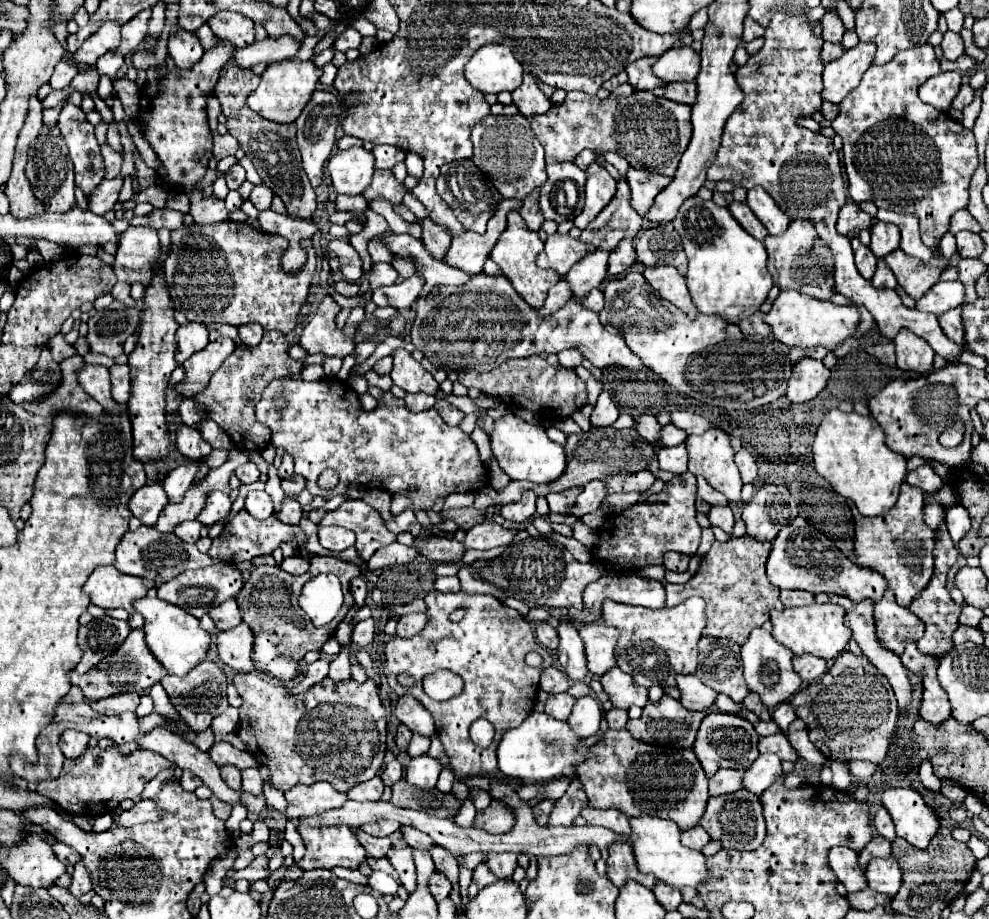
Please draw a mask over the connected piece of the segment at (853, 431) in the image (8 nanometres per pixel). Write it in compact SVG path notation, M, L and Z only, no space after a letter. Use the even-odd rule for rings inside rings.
M838 408L826 412L818 426L812 454L816 472L824 476L840 496L854 500L860 514L878 516L896 504L900 484L906 476L906 458L884 444L884 432L874 418Z

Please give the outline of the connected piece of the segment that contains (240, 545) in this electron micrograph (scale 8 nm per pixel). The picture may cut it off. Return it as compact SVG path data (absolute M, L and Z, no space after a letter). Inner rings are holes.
M240 510L234 518L228 520L222 534L212 540L208 554L216 556L224 562L230 562L230 564L240 564L240 562L250 562L252 558L262 556L262 554L272 554L274 548L278 548L282 542L290 542L298 554L312 558L312 554L304 550L304 540L306 540L306 536L300 530L300 526L288 526L288 524L280 522L276 516L266 518L266 520L256 520L246 510Z

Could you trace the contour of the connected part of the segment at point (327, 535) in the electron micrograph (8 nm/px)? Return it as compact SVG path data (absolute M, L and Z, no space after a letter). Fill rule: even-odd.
M320 526L318 530L320 544L330 552L344 552L348 546L354 546L354 534L340 526Z

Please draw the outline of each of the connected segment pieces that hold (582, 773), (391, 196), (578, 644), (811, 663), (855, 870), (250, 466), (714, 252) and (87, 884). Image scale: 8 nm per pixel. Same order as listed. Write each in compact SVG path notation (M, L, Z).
M626 728L622 730L606 730L604 736L592 746L588 756L582 764L576 766L576 776L584 786L584 792L588 796L588 804L592 808L616 808L624 814L632 816L656 816L666 818L678 824L680 830L694 828L698 820L702 818L706 810L708 800L708 778L692 750L680 750L680 748L666 748L666 746L652 746L642 740L636 740L630 736Z
M374 170L372 184L364 190L364 198L370 202L376 196L382 196L390 200L390 204L402 204L402 198L406 194L406 186L394 178L388 170Z
M566 618L560 620L558 634L560 634L560 646L556 650L558 662L572 682L580 682L588 674L588 668L584 662L582 638L578 636L578 630L572 626L572 622Z
M802 654L802 656L794 656L794 670L796 674L804 680L804 682L812 682L818 680L824 672L826 672L826 660L812 656L812 654Z
M840 846L832 848L828 854L828 860L830 860L830 868L834 870L838 882L842 882L848 892L858 892L868 886L854 850L840 848Z
M248 462L248 464L244 464L244 466L240 466L240 468L236 470L236 476L240 478L242 484L252 484L252 482L258 480L260 472L258 472L258 468L256 468L254 462Z
M688 198L672 222L682 238L688 256L688 290L702 314L716 314L730 324L758 312L772 288L772 276L766 268L766 248L760 240L752 238L730 214L728 208L712 200Z
M76 864L76 866L74 866L72 882L70 882L68 890L70 890L70 894L72 894L74 898L80 898L82 894L86 894L86 892L90 892L90 890L92 890L90 874L88 874L88 870L86 870L82 864Z

